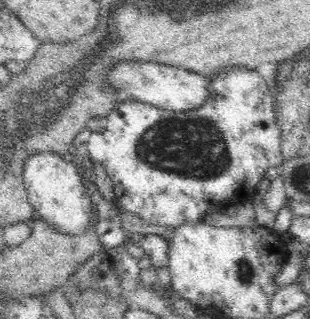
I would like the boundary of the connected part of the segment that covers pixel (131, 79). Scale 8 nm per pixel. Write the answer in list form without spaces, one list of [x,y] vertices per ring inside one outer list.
[[[120,61],[106,75],[107,84],[118,93],[124,93],[128,100],[141,101],[148,107],[157,107],[160,110],[184,112],[200,108],[214,94],[212,86],[209,86],[209,79],[203,74],[158,61]]]

